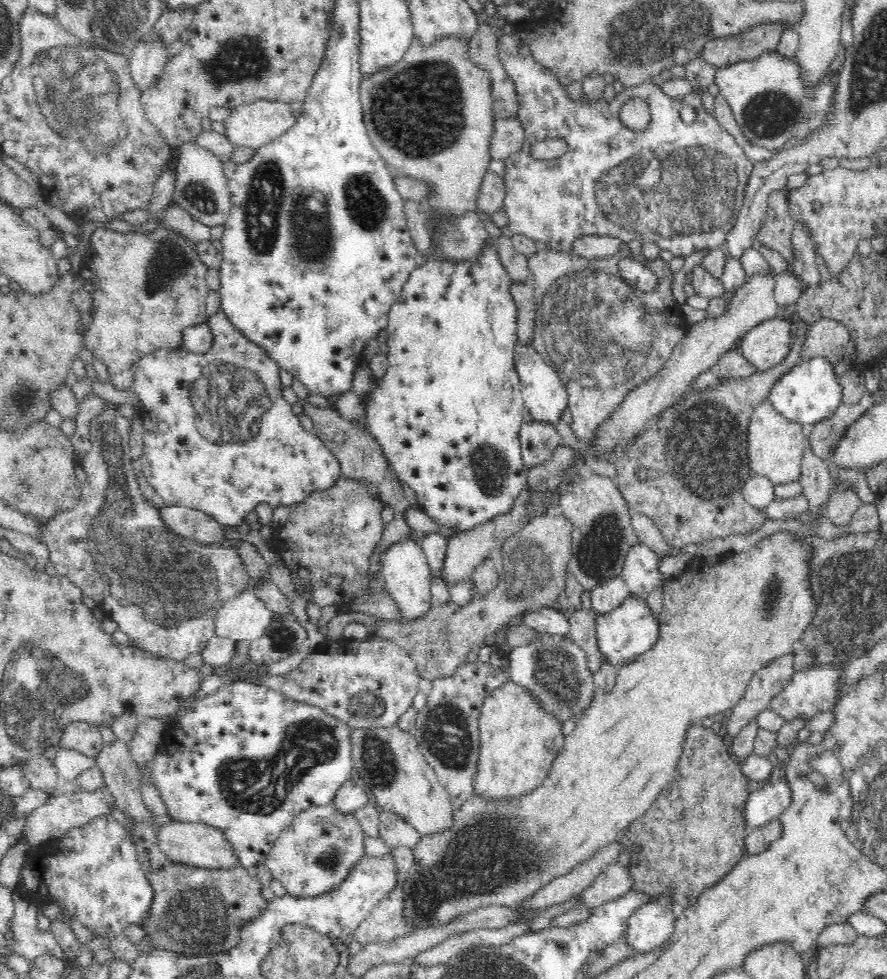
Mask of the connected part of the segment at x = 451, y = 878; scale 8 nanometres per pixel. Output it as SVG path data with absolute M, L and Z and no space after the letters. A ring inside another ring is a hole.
M788 532L772 533L769 538L758 541L753 548L745 552L729 556L711 565L708 562L700 564L700 570L694 570L694 564L685 572L676 577L678 580L668 582L664 586L663 610L659 617L659 637L656 644L647 651L636 657L630 664L617 666L616 684L610 692L598 692L592 694L588 704L578 716L575 727L566 736L563 747L554 759L548 776L545 776L540 784L533 790L528 790L519 796L492 797L483 796L482 793L474 793L460 807L454 808L453 824L448 829L438 833L425 833L421 840L414 846L414 862L409 869L404 884L405 907L403 913L411 920L416 928L430 924L431 922L450 922L458 914L470 913L487 905L512 906L524 902L524 898L533 896L540 888L544 888L560 876L572 872L577 864L583 863L596 856L600 848L608 847L608 844L618 841L618 834L639 817L642 817L657 799L665 786L674 778L679 758L683 753L688 729L701 723L702 718L714 716L725 710L732 710L742 698L748 688L752 677L761 668L764 668L770 660L790 654L794 648L794 642L801 638L808 625L818 614L819 605L815 603L815 595L811 589L811 558L815 555L815 545L812 543L812 535L794 536Z

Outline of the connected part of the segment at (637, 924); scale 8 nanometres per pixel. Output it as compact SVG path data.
M676 881L665 886L665 892L649 897L627 920L627 943L638 953L660 947L672 938L680 913L675 906Z

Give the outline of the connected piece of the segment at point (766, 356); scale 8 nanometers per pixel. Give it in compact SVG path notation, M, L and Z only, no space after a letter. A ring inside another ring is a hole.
M763 320L737 343L736 349L760 372L782 364L791 351L792 330L786 320Z

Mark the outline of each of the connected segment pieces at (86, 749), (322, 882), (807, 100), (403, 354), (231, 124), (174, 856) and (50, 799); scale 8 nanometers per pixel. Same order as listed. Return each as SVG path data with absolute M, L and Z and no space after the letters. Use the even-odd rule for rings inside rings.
M70 721L62 726L58 744L60 747L78 750L86 756L96 756L102 748L99 727L86 721Z
M333 802L308 808L280 833L265 865L272 878L278 880L289 895L317 898L342 885L352 869L366 858L366 838L355 814L340 813Z
M777 50L764 51L757 58L740 61L727 67L720 67L715 74L715 83L719 93L729 102L736 122L740 125L744 135L756 148L780 148L786 142L801 143L807 141L818 132L820 127L830 119L832 110L835 110L835 94L837 93L837 76L830 69L822 72L816 80L803 76L803 67L798 57L784 58Z
M486 240L482 241L480 244L480 248L473 253L473 256L464 256L461 259L454 259L454 257L450 256L439 256L438 258L428 258L422 266L416 267L408 277L408 280L404 283L402 290L397 297L397 300L390 307L388 313L388 324L386 328L386 332L388 333L388 353L387 360L389 363L388 371L383 378L379 378L377 380L376 388L372 391L372 393L366 396L367 398L367 408L366 408L366 420L367 420L367 431L380 443L382 452L387 457L390 468L394 471L394 474L398 477L399 481L406 487L412 488L414 490L416 498L420 504L420 507L424 512L427 512L438 524L444 525L450 529L464 529L464 528L472 528L474 524L480 524L482 520L488 520L489 517L496 516L497 513L500 512L508 512L508 508L512 506L512 498L516 496L518 492L520 492L520 488L527 483L526 478L526 467L523 464L523 460L521 457L521 448L519 441L519 430L521 429L521 425L523 424L524 414L526 412L526 408L523 402L523 397L521 396L521 382L519 381L519 375L516 371L516 346L518 344L518 330L517 330L517 306L515 305L515 300L513 299L511 293L511 284L514 283L513 278L508 274L508 271L504 268L503 261L499 257L498 244L494 246L494 244L490 244L490 242Z
M270 97L254 100L231 109L231 113L224 121L225 136L232 144L239 147L260 148L284 135L290 127L294 127L298 120L298 106L291 101L271 100Z
M176 821L159 825L156 828L157 848L172 862L189 867L214 869L240 866L236 856L229 851L225 837L214 828L204 824L188 824Z
M105 785L94 791L74 791L72 793L48 794L42 806L36 808L26 816L26 825L23 830L28 843L39 846L60 839L72 828L82 828L100 817L110 816L117 809L115 797L107 790Z

